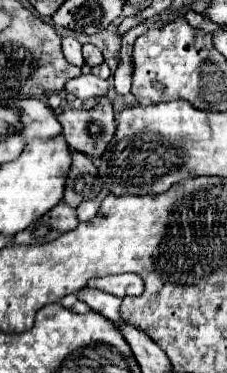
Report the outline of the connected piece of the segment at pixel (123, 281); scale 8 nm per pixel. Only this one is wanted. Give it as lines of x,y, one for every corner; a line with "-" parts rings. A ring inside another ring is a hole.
117,274
117,276
93,278
87,286
99,288
103,292
109,292
109,294
117,296
117,298
141,296
143,294
143,280
137,274

